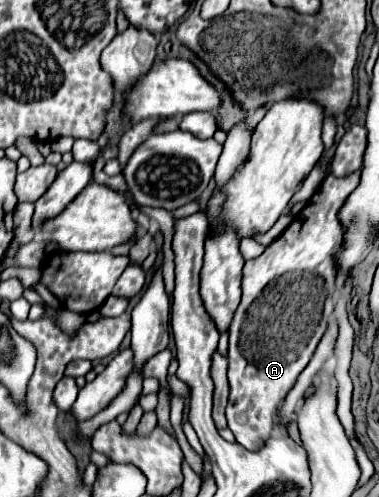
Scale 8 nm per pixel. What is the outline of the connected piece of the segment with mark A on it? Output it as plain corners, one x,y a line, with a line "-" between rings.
361,172
343,178
325,176
317,192
311,196
311,202
293,216
285,232
271,242
259,258
245,262
241,278
243,300
229,326
227,378
231,394
227,404
227,422
237,442
251,452
257,452
267,438
271,438
275,410
293,388
301,370
309,364
321,336
325,334
327,318
333,310
331,300
337,290
335,256
343,246
345,234
345,228
339,222
339,210
347,196
359,186
359,176

